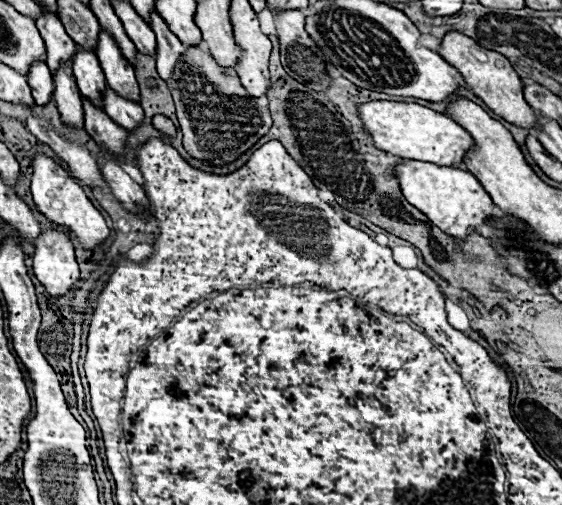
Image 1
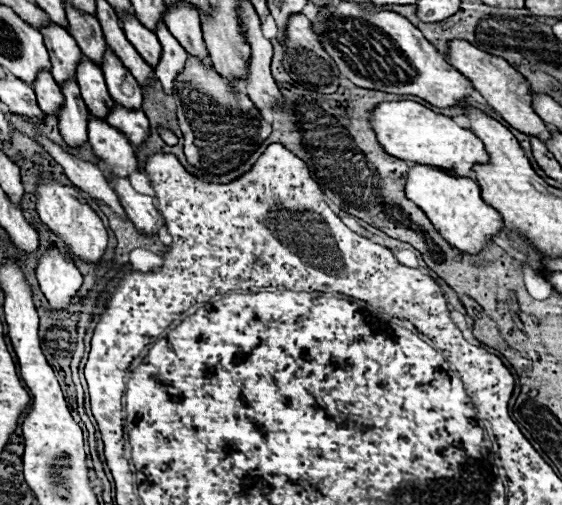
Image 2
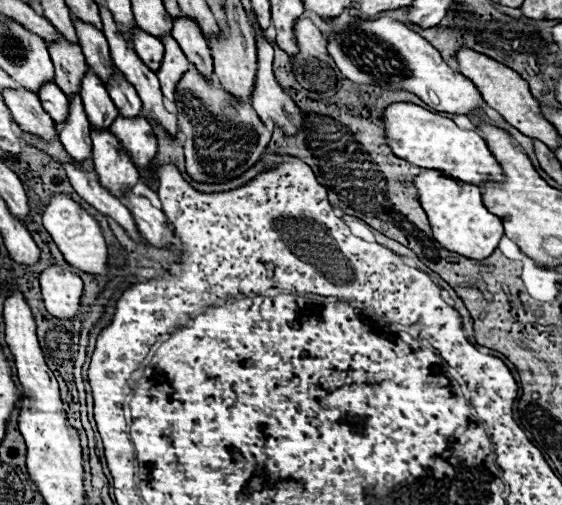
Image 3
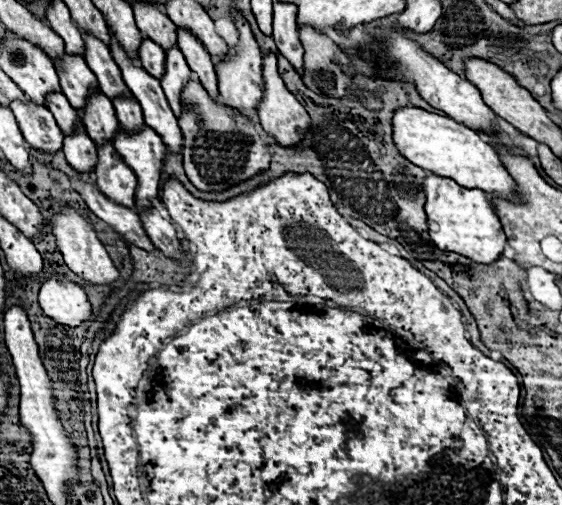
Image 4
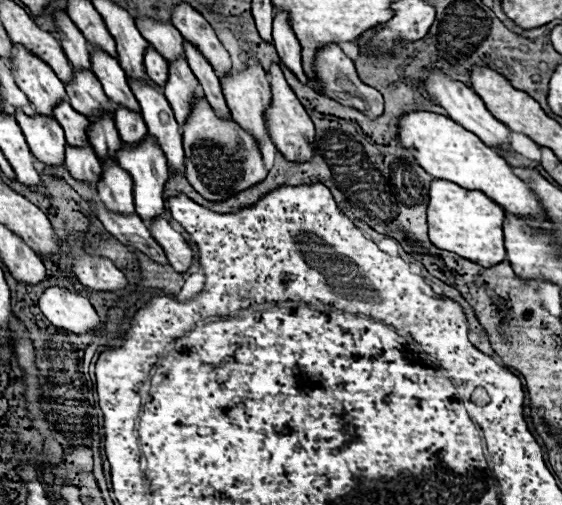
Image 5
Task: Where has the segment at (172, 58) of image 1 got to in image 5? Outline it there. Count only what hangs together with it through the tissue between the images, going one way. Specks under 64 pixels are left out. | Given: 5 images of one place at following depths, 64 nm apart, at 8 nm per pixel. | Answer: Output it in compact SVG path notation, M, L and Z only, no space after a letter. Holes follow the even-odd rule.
M184 58L172 60L168 70L168 80L164 84L164 94L174 110L178 124L184 124L184 120L188 118L188 112L192 106L192 94L196 86L198 86L198 80L188 68L188 62Z

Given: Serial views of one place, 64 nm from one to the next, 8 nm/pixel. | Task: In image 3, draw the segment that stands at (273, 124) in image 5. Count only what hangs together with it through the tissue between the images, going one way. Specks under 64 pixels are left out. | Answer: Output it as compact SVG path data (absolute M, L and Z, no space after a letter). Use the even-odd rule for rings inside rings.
M254 24L254 34L256 34L256 50L258 50L256 54L258 68L256 68L256 84L254 84L250 102L264 122L270 118L276 124L280 124L286 134L298 132L300 124L304 122L304 114L292 102L292 98L284 94L278 80L274 78L274 72L272 72L274 50L262 36L262 30L258 24Z

